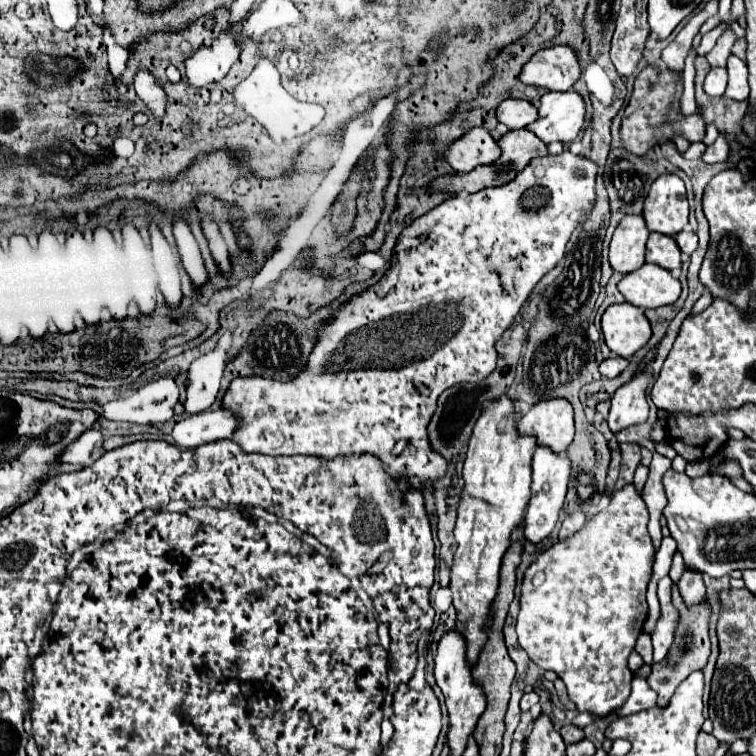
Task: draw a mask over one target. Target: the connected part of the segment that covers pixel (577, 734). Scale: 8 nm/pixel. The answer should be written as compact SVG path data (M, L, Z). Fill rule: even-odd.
M563 725L561 731L559 731L559 735L563 737L565 745L571 745L571 743L577 743L577 741L583 739L583 729L579 729L575 725Z

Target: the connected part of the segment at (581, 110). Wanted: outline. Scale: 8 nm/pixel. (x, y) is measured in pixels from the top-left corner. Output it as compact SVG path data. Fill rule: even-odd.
M549 91L541 97L539 119L527 125L541 141L571 143L585 125L585 101L577 91L555 93Z

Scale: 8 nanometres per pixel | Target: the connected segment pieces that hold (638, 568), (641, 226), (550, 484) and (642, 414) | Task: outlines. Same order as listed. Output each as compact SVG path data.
M627 485L611 495L605 513L589 519L575 535L557 541L553 547L543 551L537 561L527 567L523 577L521 611L517 617L519 645L527 651L533 663L541 669L555 671L563 679L577 711L591 713L593 719L617 711L631 695L633 673L627 669L627 657L633 651L637 637L643 633L647 619L645 593L655 553L647 521L649 511L645 501L633 485Z
M641 215L623 217L611 239L611 267L623 275L637 271L645 263L645 243L649 229Z
M537 447L535 449L535 457L533 457L533 483L531 483L531 499L527 505L527 525L525 525L525 539L533 545L541 543L555 527L559 511L563 507L565 501L565 493L567 493L567 483L569 483L569 459L565 453L555 455L553 451L545 449L545 447Z
M649 371L637 373L631 381L619 387L611 399L611 411L607 417L611 433L619 433L631 425L639 425L647 421L647 399L645 387L651 379Z

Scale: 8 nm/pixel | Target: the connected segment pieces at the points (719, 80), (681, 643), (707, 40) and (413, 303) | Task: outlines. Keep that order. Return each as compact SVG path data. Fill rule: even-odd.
M713 67L705 77L703 89L707 91L707 95L721 95L725 93L725 87L727 87L727 69Z
M673 587L671 593L673 593L673 605L681 613L679 629L675 633L675 641L673 641L671 651L667 653L667 657L663 661L653 663L653 671L651 671L649 679L647 679L649 687L659 693L657 707L667 707L673 693L675 693L675 689L681 685L681 681L685 681L693 671L699 671L699 669L705 667L707 657L709 657L709 647L711 647L709 645L709 605L701 603L701 605L685 609L685 603L681 601L681 595L679 595L677 587Z
M719 25L719 27L715 27L713 31L709 31L707 35L703 35L703 39L701 39L701 43L699 43L699 47L697 47L697 55L707 55L707 51L709 49L713 49L713 45L715 45L715 41L719 39L719 35L725 31L727 27L725 25Z
M563 151L559 155L547 155L547 157L533 159L521 173L515 175L513 181L509 181L501 187L481 189L473 195L455 195L455 197L443 201L441 205L437 205L435 209L431 209L429 213L425 213L423 217L415 219L407 229L403 229L403 233L399 235L397 245L395 245L395 261L399 267L399 273L393 279L395 285L391 285L391 287L375 285L369 291L365 291L363 295L355 295L349 303L345 303L337 311L335 319L331 319L327 325L323 325L319 329L319 343L313 349L313 357L309 357L309 361L307 361L305 373L299 373L297 379L293 379L289 383L269 381L263 377L233 379L229 391L225 393L225 399L223 399L223 407L241 417L241 425L237 429L237 435L233 435L233 441L237 441L241 445L241 449L245 449L249 453L263 453L263 455L319 455L325 459L333 459L337 455L349 455L349 453L373 453L387 465L387 469L395 477L399 477L403 473L409 475L413 485L421 485L421 483L431 485L433 481L437 481L439 475L447 469L447 461L439 453L433 453L433 449L429 449L429 439L425 433L425 425L429 423L429 417L433 415L433 409L437 407L437 397L441 395L441 391L445 391L457 383L483 381L495 369L495 363L497 363L495 341L513 323L515 315L519 313L521 305L525 303L525 299L529 297L529 293L533 291L537 281L565 257L565 247L567 247L571 233L575 231L575 227L579 225L579 219L591 209L591 205L595 201L595 177L597 177L597 165L589 157L581 157L581 155L573 155L571 151ZM471 251L479 251L491 265L481 269L475 263L471 263L467 257Z

